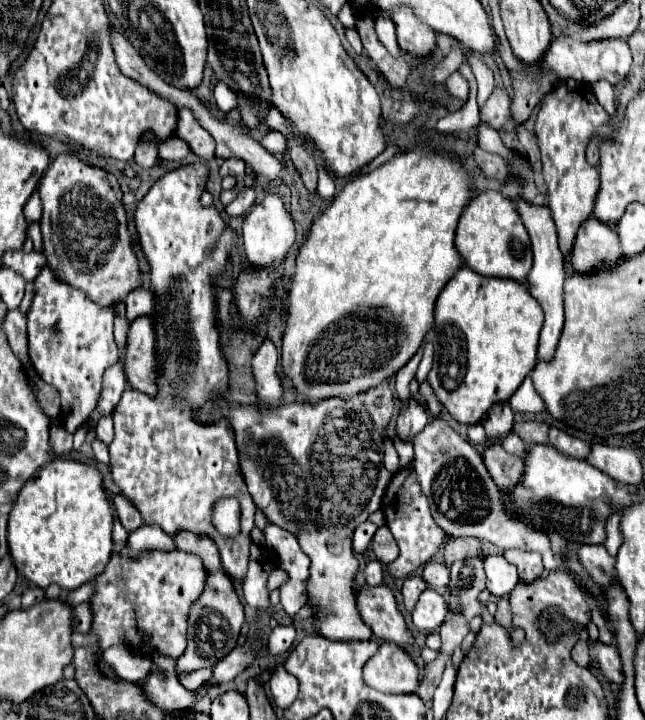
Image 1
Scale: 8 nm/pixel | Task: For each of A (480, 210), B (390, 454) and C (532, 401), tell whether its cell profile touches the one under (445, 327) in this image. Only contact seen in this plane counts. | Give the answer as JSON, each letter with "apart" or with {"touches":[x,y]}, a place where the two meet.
{"A":{"touches":[490,276]},"B":"apart","C":{"touches":[518,387]}}

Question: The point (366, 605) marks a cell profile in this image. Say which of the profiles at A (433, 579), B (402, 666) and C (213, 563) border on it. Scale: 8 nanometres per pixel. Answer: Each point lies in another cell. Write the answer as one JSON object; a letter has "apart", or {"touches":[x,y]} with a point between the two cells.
{"A":"apart","B":{"touches":[394,643]},"C":"apart"}

